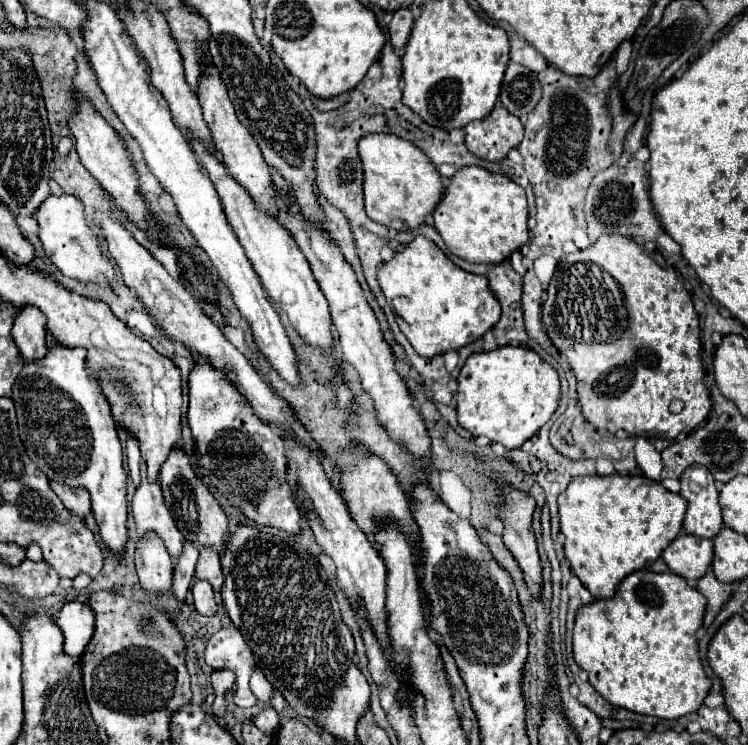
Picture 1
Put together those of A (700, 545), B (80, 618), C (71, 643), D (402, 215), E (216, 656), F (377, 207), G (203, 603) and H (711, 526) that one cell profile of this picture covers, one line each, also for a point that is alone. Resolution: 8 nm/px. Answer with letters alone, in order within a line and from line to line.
A
B C
D F
E
G
H

